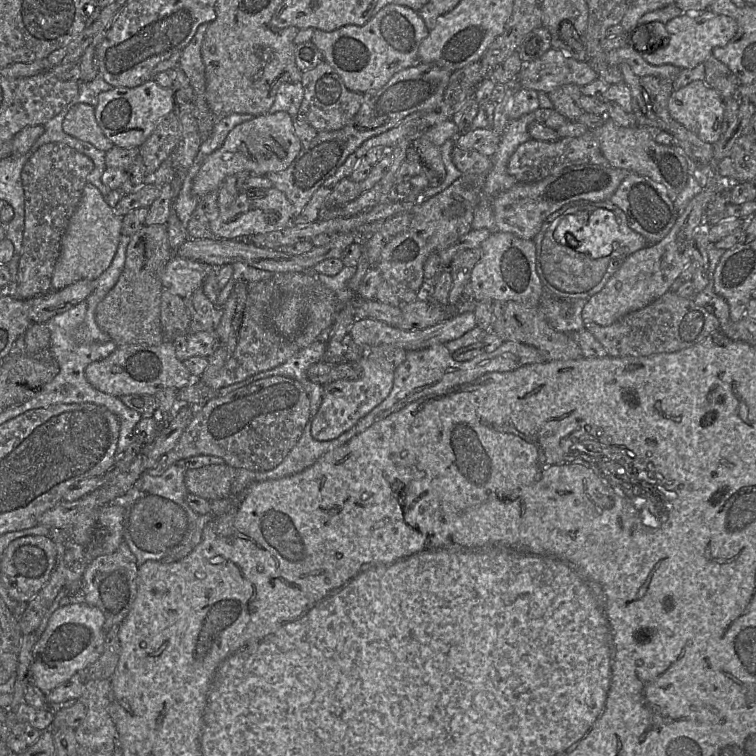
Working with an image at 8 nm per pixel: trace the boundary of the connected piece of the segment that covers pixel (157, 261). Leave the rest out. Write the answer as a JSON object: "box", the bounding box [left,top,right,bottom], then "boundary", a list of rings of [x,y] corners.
{"box":[95,225,174,347],"boundary":[[[144,225],[131,236],[123,271],[115,286],[95,310],[95,321],[98,327],[110,336],[111,341],[117,347],[156,346],[164,341],[160,324],[160,304],[163,291],[160,276],[172,256],[174,254],[169,245],[166,225]]]}

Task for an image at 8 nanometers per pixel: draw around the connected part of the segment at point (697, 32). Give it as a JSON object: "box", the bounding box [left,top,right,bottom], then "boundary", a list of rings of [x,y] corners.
{"box":[641,9,737,69],"boundary":[[[709,9],[703,11],[683,12],[665,24],[669,34],[668,44],[661,45],[661,39],[654,42],[654,47],[641,53],[641,57],[648,63],[659,66],[663,64],[675,65],[681,69],[694,68],[703,63],[716,47],[725,46],[737,33],[737,22],[726,15],[716,14]]]}

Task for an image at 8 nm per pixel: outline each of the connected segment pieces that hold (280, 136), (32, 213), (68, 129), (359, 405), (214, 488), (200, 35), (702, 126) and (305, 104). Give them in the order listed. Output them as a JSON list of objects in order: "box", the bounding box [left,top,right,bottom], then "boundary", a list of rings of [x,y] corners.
[{"box":[192,112,302,198],"boundary":[[[287,112],[255,116],[235,126],[228,133],[223,144],[203,160],[193,178],[192,191],[201,198],[217,191],[227,177],[242,171],[259,176],[284,171],[296,159],[301,149],[302,143],[294,133],[293,118]]]},{"box":[9,142,94,300],"boundary":[[[60,142],[40,146],[27,160],[21,180],[24,191],[24,231],[17,279],[9,289],[15,297],[26,300],[51,291],[51,278],[61,250],[61,242],[69,220],[83,193],[87,176],[94,168],[93,161],[67,144]]]},{"box":[62,103,114,152],"boundary":[[[79,103],[71,107],[63,120],[62,128],[65,133],[81,141],[89,142],[104,152],[114,146],[96,121],[95,107],[89,104]]]},{"box":[312,355,394,441],"boundary":[[[364,355],[358,362],[361,376],[358,379],[342,379],[322,385],[322,403],[312,421],[312,437],[318,441],[329,441],[351,429],[355,424],[389,395],[394,380],[394,371],[383,369],[369,355]]]},{"box":[185,463,236,501],"boundary":[[[224,463],[187,469],[185,485],[188,493],[208,501],[231,497],[231,486],[236,477],[236,468]]]},{"box":[178,24,209,95],"boundary":[[[209,24],[198,27],[189,44],[182,50],[178,67],[187,76],[195,95],[205,95],[205,66],[201,56],[202,42]]]},{"box":[668,80,724,143],"boundary":[[[695,80],[673,90],[669,97],[668,110],[674,120],[707,143],[716,143],[724,132],[724,100],[705,81]]]},{"box":[296,61,363,131],"boundary":[[[325,61],[302,73],[304,95],[296,119],[321,131],[339,130],[348,125],[360,110],[363,102],[361,93],[350,91],[338,73]]]}]

